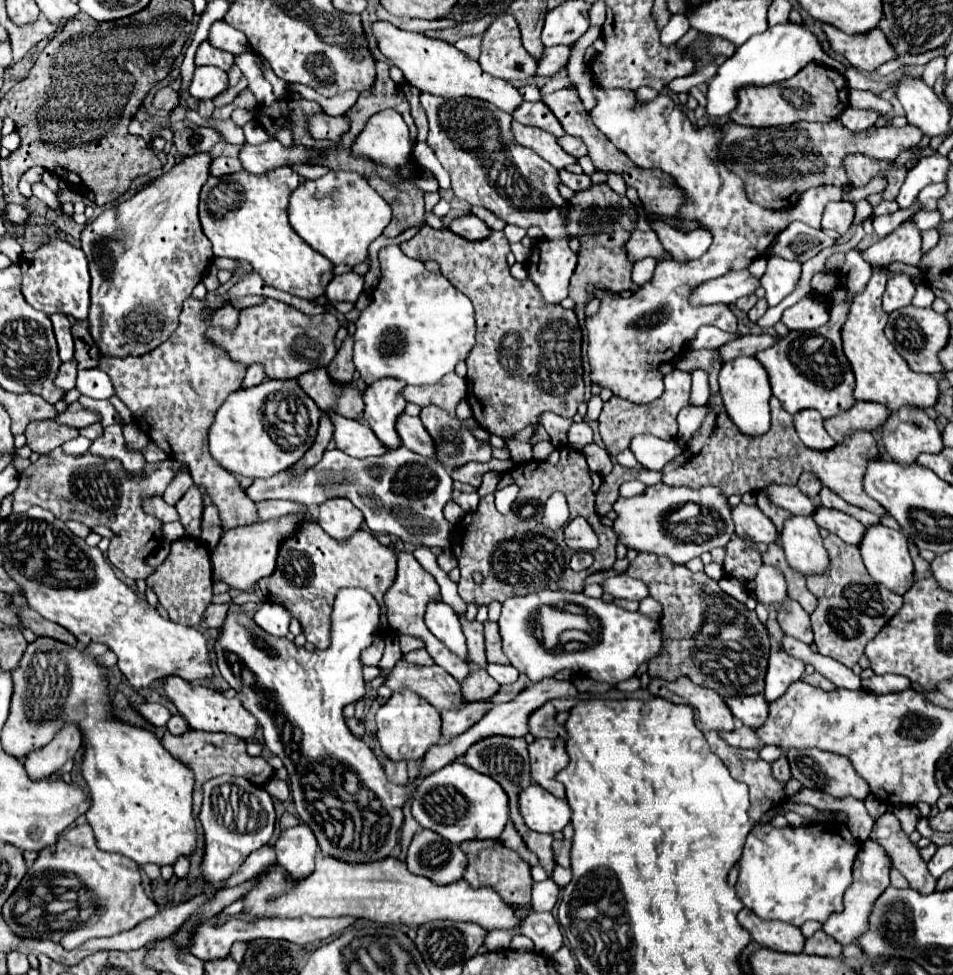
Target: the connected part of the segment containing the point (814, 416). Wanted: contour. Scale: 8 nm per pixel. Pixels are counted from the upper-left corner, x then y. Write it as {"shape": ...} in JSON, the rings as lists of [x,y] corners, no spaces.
{"shape":[[[801,410],[795,414],[795,428],[803,444],[811,450],[825,452],[835,446],[835,440],[823,428],[823,418],[817,410]]]}

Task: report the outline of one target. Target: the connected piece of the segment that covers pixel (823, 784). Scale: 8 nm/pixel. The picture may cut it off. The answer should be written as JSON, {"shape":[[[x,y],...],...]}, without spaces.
{"shape":[[[807,748],[807,750],[785,750],[789,766],[791,766],[791,774],[793,778],[797,778],[805,788],[815,788],[815,790],[823,790],[835,798],[845,798],[845,796],[853,796],[857,800],[865,800],[869,794],[869,786],[867,782],[863,782],[863,778],[859,778],[859,774],[855,772],[855,768],[851,766],[851,760],[833,752],[825,752],[819,748]]]}

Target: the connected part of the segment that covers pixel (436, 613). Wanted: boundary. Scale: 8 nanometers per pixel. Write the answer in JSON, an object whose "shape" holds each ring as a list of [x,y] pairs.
{"shape":[[[431,600],[427,604],[427,612],[425,612],[423,620],[425,620],[427,628],[449,650],[453,650],[459,658],[469,660],[467,658],[467,646],[465,646],[465,636],[463,636],[463,630],[461,630],[459,616],[453,612],[453,608],[449,604],[445,604],[443,600]]]}

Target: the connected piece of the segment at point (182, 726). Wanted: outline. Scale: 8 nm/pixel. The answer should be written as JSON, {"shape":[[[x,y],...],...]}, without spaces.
{"shape":[[[173,716],[173,718],[167,722],[167,730],[169,730],[171,734],[175,734],[175,736],[187,732],[187,722],[185,722],[185,718],[183,718],[183,716]]]}

